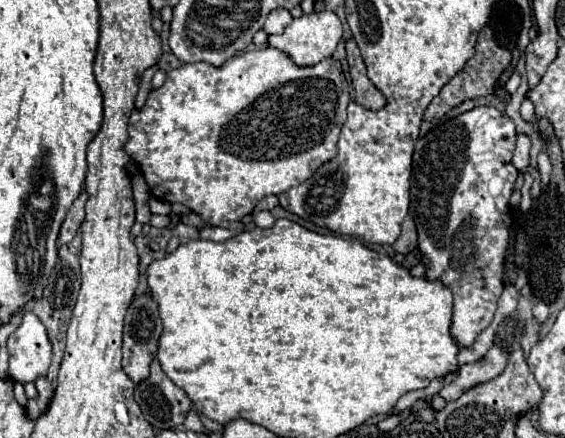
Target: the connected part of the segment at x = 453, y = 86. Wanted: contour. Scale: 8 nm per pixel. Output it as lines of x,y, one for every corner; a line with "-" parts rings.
485,27
481,33
479,33
479,39
477,39
477,45
475,45
475,55
467,61
467,65
463,67
461,73
457,73
443,89
441,93
431,101
431,105
427,107
425,111
425,119
431,121
431,119
439,119
443,117
449,109
453,109
455,105
463,103
465,99
475,99
475,97
483,97
483,95
491,95
495,91
495,85
501,77
501,73
507,69
507,65
511,63
511,53
503,47
499,47
493,39
493,31
489,27

